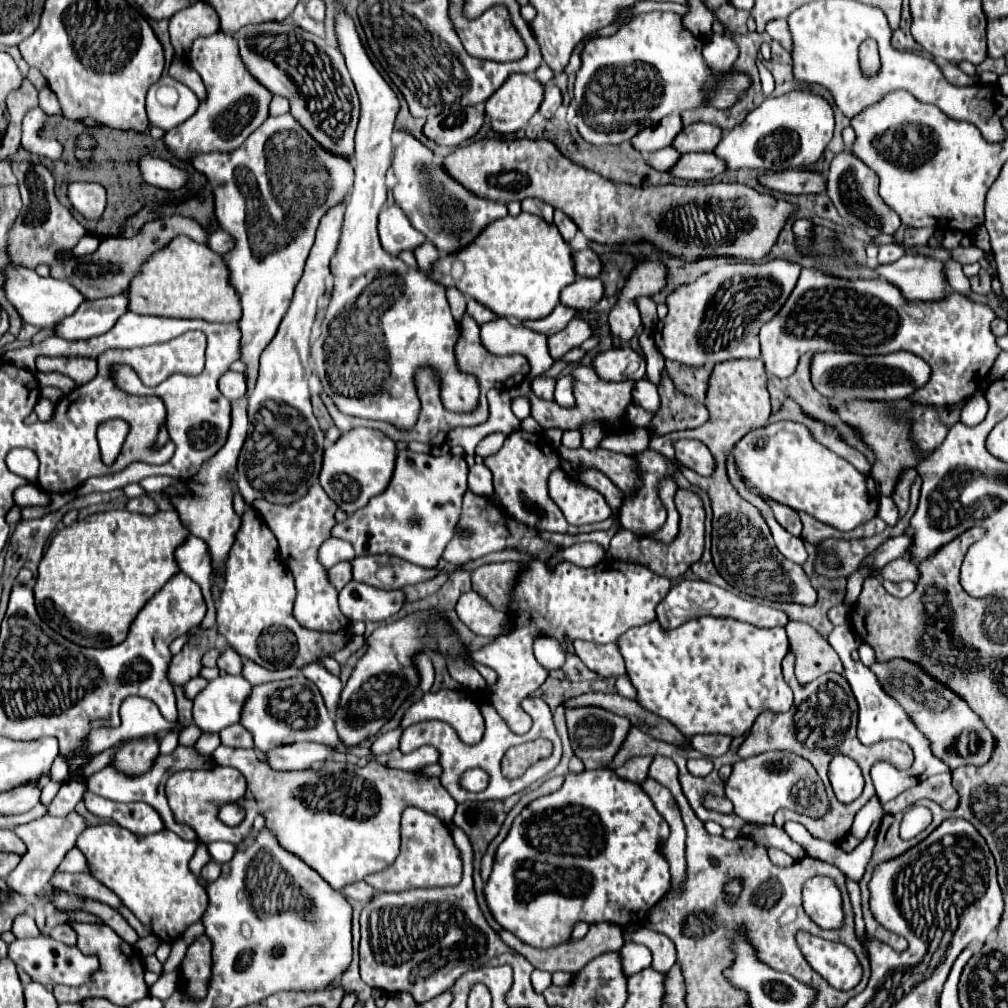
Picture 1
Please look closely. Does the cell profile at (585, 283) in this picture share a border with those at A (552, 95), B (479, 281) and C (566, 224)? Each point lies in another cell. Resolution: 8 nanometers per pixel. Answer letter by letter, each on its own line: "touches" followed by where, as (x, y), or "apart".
A: apart
B: touches (565, 287)
C: apart

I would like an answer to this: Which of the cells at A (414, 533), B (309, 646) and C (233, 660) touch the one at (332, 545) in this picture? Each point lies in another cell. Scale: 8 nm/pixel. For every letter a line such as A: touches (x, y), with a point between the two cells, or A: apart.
A: touches (348, 541)
B: apart
C: apart

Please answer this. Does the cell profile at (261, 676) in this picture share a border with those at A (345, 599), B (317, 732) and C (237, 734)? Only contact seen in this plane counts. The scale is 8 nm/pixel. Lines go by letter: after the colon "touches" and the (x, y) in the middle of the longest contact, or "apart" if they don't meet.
A: apart
B: touches (276, 680)
C: apart

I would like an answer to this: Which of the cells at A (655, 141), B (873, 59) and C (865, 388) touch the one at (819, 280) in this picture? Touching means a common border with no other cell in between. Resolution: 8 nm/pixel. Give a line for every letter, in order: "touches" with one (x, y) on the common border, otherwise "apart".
A: apart
B: apart
C: touches (887, 353)

